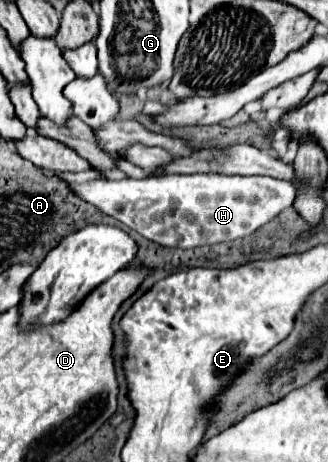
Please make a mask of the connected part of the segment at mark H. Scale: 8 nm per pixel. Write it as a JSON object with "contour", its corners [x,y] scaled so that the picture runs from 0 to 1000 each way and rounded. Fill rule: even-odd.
{"contour":[[[512,377],[512,381],[457,381],[439,390],[293,390],[268,398],[213,398],[226,420],[317,463],[378,481],[390,494],[415,498],[439,515],[530,537],[598,537],[652,524],[701,524],[774,506],[787,494],[841,472],[860,455],[884,450],[902,429],[902,403],[890,390],[854,390],[829,381],[683,381],[683,377]]]}

